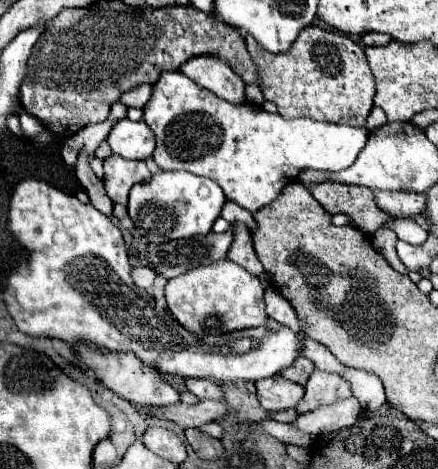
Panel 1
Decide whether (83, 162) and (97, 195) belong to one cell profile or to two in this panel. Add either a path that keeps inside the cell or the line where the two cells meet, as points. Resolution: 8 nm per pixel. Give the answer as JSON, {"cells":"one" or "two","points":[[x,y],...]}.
{"cells":"one","points":[[86,179]]}

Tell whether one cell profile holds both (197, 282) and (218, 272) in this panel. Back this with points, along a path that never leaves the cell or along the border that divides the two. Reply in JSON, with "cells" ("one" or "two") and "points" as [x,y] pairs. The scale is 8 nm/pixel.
{"cells":"one","points":[[207,274]]}

